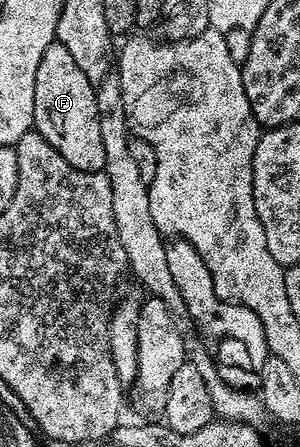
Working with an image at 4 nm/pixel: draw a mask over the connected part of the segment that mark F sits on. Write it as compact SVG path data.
M53 41L42 53L42 61L38 61L38 73L34 77L34 129L74 169L83 171L103 171L106 165L106 148L102 145L102 129L98 125L98 101L96 100L96 89L93 83L78 69L78 64L72 58L72 54L66 49L66 45Z

